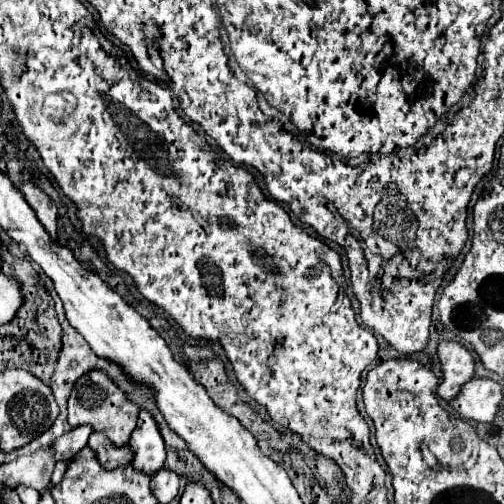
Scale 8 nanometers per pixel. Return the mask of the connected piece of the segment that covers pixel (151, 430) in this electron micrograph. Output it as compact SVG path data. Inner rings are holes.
M144 409L140 411L138 427L132 433L130 447L136 453L132 465L136 465L136 469L142 469L142 473L152 475L156 469L160 469L160 465L164 465L166 459L164 439L160 435L158 423Z

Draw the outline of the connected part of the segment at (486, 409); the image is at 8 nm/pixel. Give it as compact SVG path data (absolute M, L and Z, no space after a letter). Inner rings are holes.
M474 377L464 385L460 397L452 399L450 405L464 419L474 419L478 423L492 423L502 403L502 387L492 379Z

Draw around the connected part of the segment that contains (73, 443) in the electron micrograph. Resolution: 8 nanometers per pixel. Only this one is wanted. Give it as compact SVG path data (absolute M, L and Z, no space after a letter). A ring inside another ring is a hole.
M80 425L64 433L64 437L54 441L54 453L58 461L70 461L82 447L86 447L88 437L94 429L90 425Z

